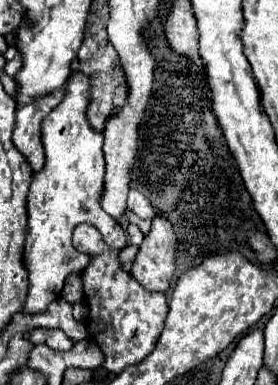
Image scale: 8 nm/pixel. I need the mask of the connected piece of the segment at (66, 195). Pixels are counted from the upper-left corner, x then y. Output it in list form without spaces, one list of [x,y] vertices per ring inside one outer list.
[[[70,75],[68,83],[70,91],[66,93],[66,99],[62,99],[62,103],[42,121],[46,163],[42,171],[32,175],[28,191],[28,225],[22,253],[28,271],[28,297],[22,307],[22,313],[26,315],[46,311],[52,301],[60,299],[66,277],[82,271],[90,263],[88,255],[82,255],[72,247],[72,231],[76,225],[90,223],[104,235],[104,241],[112,249],[120,251],[126,247],[124,229],[110,219],[100,205],[104,193],[104,135],[96,133],[90,123],[86,123],[86,91],[90,89],[90,83],[86,83],[82,75]]]

